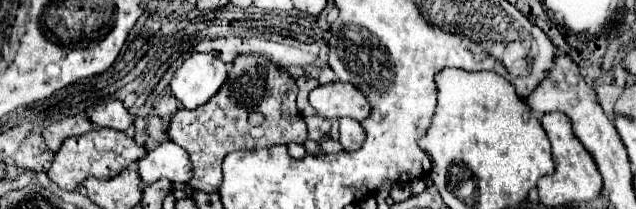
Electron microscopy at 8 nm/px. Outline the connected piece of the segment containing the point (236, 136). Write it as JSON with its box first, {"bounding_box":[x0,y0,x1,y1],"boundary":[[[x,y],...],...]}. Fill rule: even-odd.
{"bounding_box":[167,52,307,192],"boundary":[[[241,52],[237,54],[237,58],[233,60],[231,68],[229,68],[229,76],[223,82],[223,86],[219,88],[219,92],[215,96],[209,98],[209,102],[201,104],[195,110],[177,110],[171,116],[171,122],[167,126],[167,136],[169,140],[173,140],[175,144],[179,144],[181,148],[187,150],[191,166],[193,166],[193,176],[185,182],[189,188],[193,190],[201,190],[201,192],[217,192],[219,184],[221,184],[221,162],[223,158],[233,152],[233,150],[257,150],[257,148],[267,148],[267,146],[275,146],[275,144],[305,144],[307,140],[307,124],[303,114],[297,110],[297,84],[295,78],[275,66],[267,56],[259,54],[259,52]],[[241,102],[255,102],[255,108],[247,108]]]}

